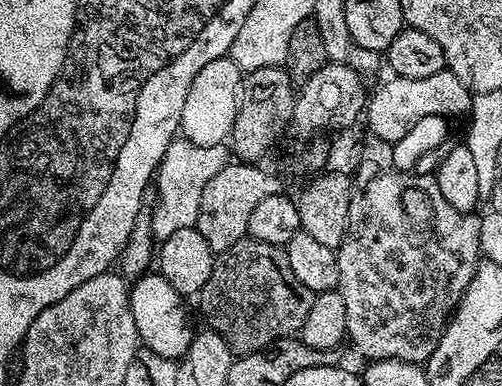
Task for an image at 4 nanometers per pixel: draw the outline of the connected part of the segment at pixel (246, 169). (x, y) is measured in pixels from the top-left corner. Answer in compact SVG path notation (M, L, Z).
M229 162L206 186L200 197L197 230L204 234L204 242L215 254L236 246L236 242L247 239L248 218L264 198L279 195L282 184L270 172L250 162Z

